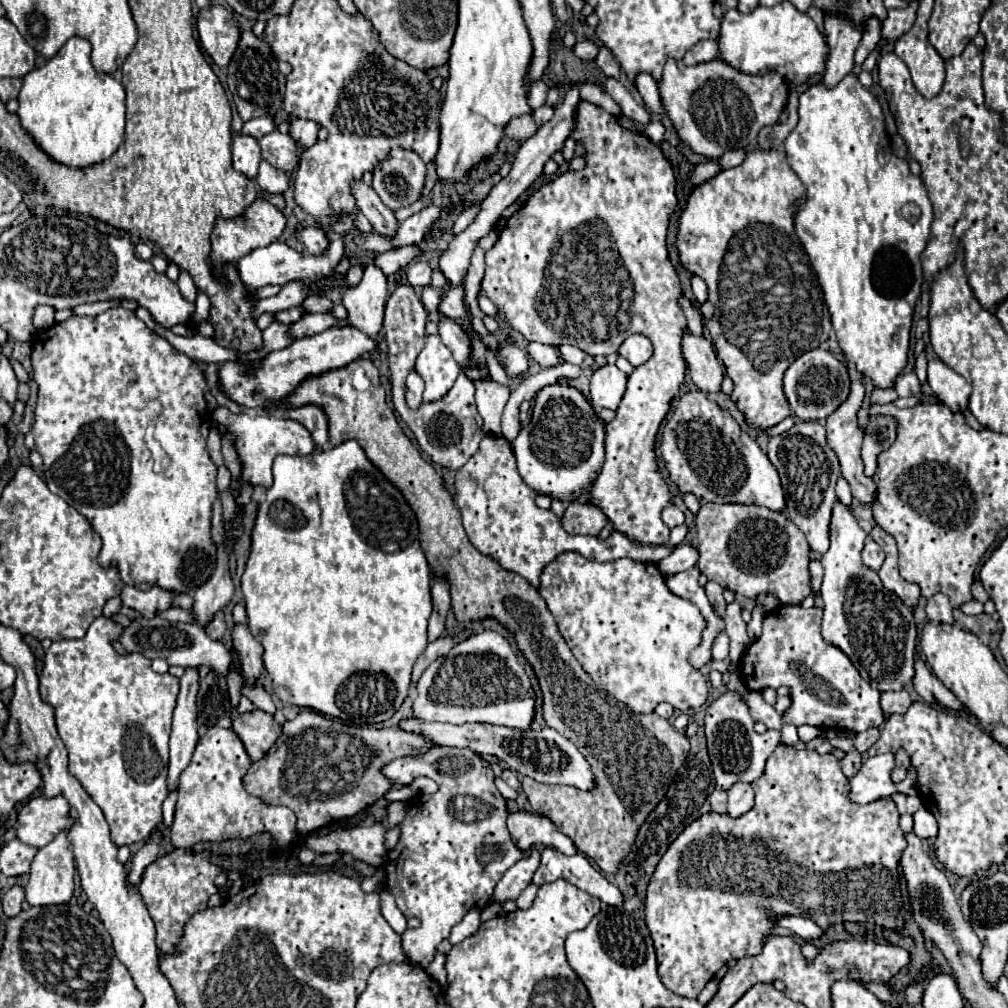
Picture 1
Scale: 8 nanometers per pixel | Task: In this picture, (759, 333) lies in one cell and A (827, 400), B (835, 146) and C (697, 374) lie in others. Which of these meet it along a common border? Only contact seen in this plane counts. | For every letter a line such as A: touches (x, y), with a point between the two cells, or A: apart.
A: touches (785, 372)
B: touches (802, 243)
C: touches (716, 353)

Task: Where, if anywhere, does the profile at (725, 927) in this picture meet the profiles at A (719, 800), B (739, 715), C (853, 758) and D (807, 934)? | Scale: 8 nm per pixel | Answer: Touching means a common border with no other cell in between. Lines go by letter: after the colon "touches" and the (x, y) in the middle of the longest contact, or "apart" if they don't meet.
A: touches (718, 813)
B: touches (765, 763)
C: touches (842, 770)
D: touches (799, 915)

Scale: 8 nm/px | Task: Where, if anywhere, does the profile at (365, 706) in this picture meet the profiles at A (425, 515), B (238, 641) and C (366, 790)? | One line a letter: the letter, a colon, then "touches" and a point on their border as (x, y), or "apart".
A: touches (397, 489)
B: touches (259, 643)
C: touches (336, 717)

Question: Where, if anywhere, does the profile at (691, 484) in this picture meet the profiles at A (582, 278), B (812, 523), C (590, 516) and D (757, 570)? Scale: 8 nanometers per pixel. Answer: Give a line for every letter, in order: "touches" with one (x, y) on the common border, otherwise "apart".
A: touches (669, 410)
B: touches (779, 478)
C: apart
D: touches (742, 503)

